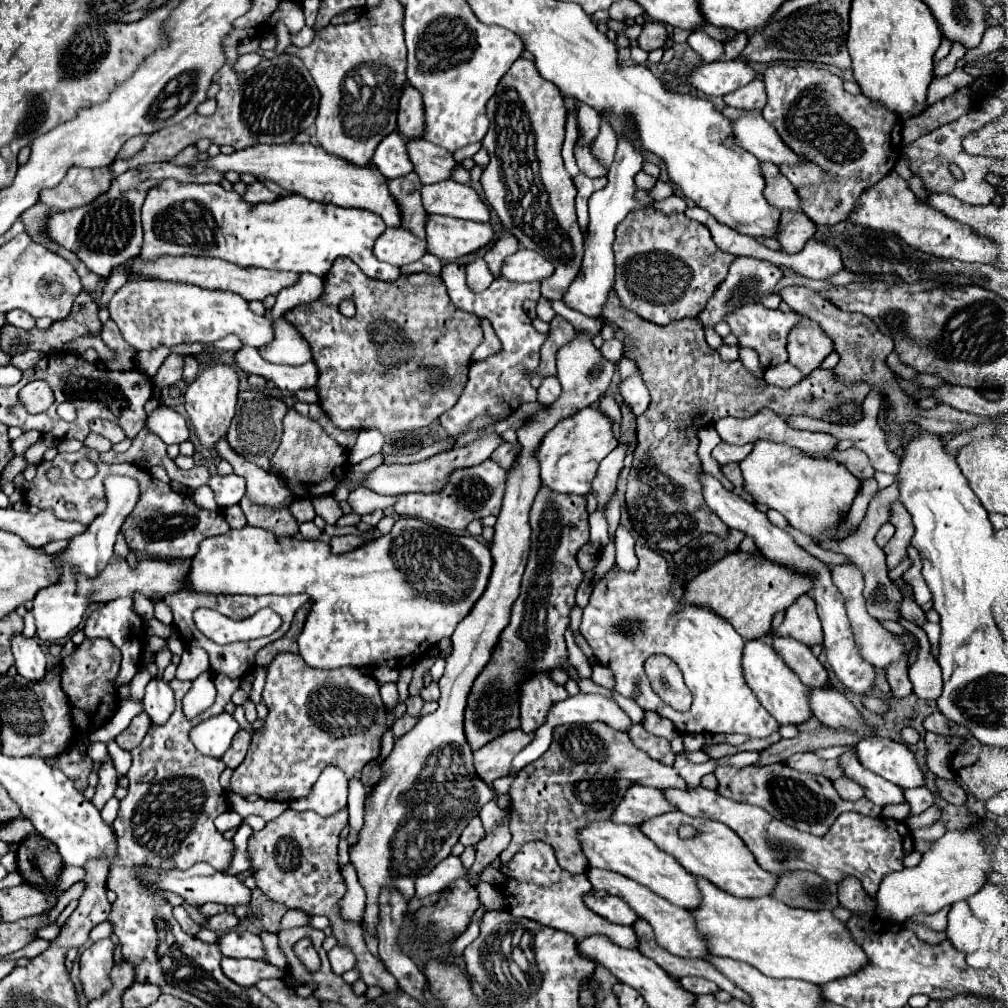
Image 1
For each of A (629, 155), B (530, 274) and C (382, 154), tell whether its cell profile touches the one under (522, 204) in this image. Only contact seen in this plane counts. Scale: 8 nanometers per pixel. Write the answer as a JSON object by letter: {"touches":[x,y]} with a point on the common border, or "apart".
{"A":{"touches":[580,267]},"B":{"touches":[543,256]},"C":"apart"}

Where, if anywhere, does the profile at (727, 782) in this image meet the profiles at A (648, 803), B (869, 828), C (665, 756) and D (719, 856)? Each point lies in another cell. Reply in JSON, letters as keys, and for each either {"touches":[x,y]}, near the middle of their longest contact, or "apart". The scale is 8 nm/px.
{"A":"apart","B":{"touches":[788,824]},"C":"apart","D":"apart"}

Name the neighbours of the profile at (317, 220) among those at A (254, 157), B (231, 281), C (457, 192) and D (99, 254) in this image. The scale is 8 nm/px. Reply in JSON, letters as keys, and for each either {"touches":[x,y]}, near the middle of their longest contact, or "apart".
{"A":{"touches":[342,206]},"B":{"touches":[220,259]},"C":"apart","D":{"touches":[140,212]}}

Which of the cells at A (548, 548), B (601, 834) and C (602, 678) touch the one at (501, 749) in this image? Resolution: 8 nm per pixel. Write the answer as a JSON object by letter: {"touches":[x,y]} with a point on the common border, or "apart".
{"A":{"touches":[495,737]},"B":"apart","C":"apart"}

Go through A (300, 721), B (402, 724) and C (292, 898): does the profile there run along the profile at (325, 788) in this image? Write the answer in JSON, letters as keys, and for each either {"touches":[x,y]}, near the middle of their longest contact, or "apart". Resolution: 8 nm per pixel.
{"A":{"touches":[319,776]},"B":"apart","C":{"touches":[316,812]}}

